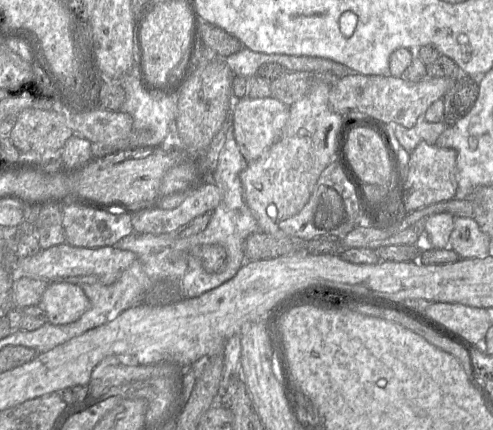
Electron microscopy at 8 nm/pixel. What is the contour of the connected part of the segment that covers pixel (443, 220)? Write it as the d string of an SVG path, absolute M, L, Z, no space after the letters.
M449 213L435 214L428 218L425 223L425 228L422 232L421 239L419 239L415 244L405 244L405 245L416 245L422 249L443 249L449 246L449 238L451 232L454 228L454 216Z

